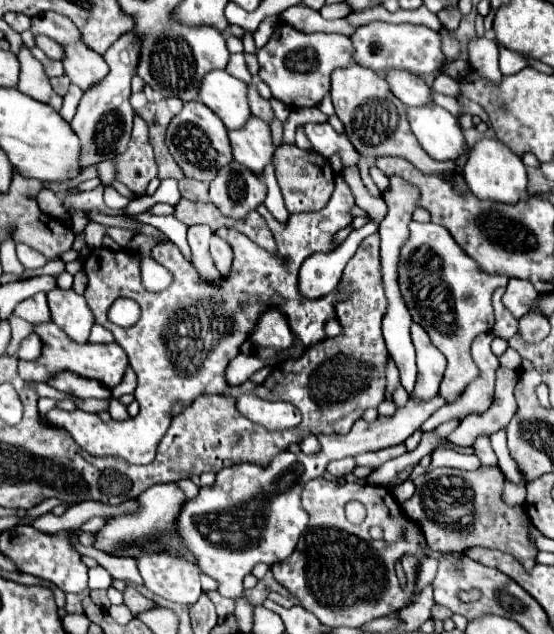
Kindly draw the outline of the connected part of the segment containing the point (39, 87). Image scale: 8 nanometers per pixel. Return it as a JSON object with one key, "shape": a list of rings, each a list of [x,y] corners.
{"shape":[[[27,46],[21,48],[19,64],[21,64],[21,76],[19,76],[17,88],[23,94],[27,94],[27,96],[31,96],[31,98],[35,98],[35,100],[39,100],[39,102],[43,102],[43,104],[47,104],[59,112],[63,98],[53,92],[47,74],[43,74],[41,62],[31,56]]]}

